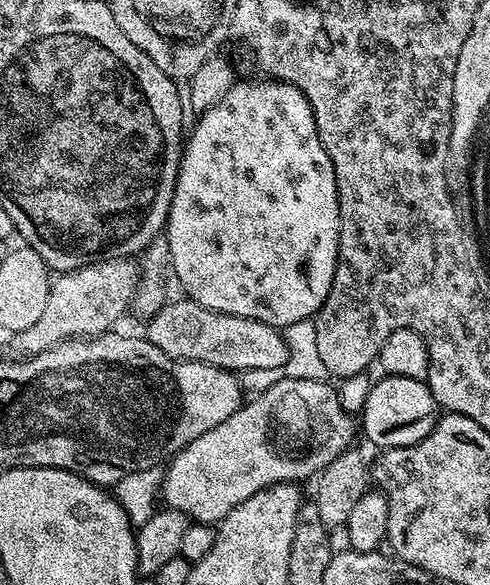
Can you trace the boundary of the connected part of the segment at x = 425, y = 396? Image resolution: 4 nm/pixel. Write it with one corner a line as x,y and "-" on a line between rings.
384,375
373,382
369,396
366,397
362,417
362,435
367,442
378,449
409,447
432,432
438,418
438,408
436,398
430,393
425,380

